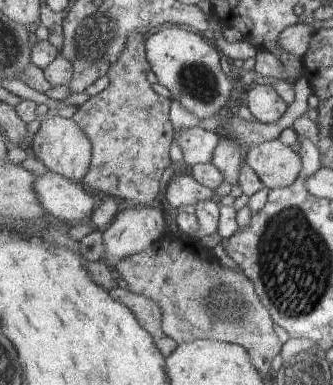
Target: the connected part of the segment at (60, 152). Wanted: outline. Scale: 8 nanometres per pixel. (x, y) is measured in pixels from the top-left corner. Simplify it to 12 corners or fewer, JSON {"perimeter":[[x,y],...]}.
{"perimeter":[[46,115],[32,154],[82,182],[93,145],[73,118]]}

